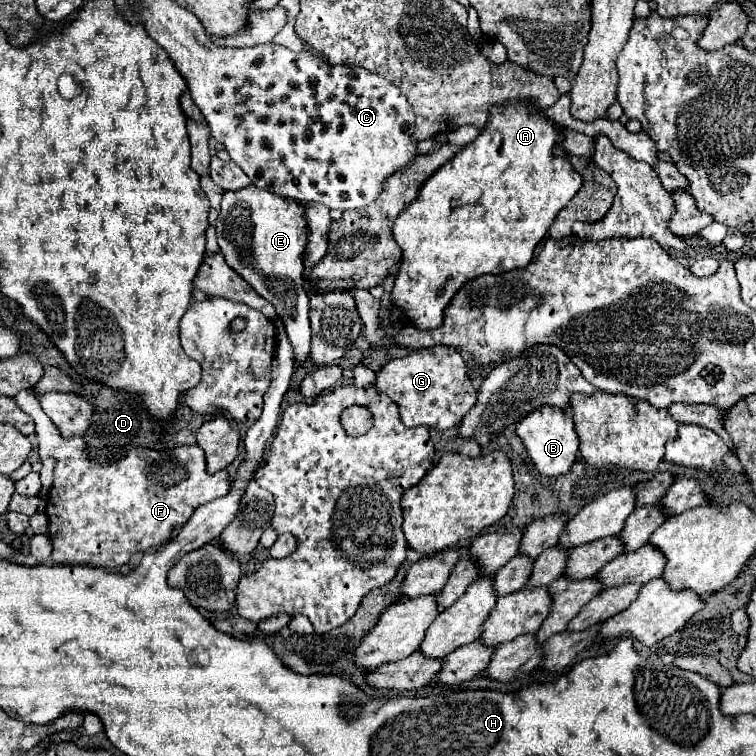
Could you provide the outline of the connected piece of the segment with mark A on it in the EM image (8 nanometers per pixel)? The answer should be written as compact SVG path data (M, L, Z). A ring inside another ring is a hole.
M509 103L505 107L493 107L491 109L489 123L483 127L481 135L475 141L471 141L467 147L463 147L441 169L437 169L431 175L431 179L427 179L425 185L421 187L419 197L395 221L393 237L395 237L397 245L401 247L401 267L399 267L399 273L395 277L393 291L391 291L391 305L393 305L391 321L407 321L407 323L411 323L417 329L441 327L443 325L443 317L445 317L445 309L449 307L453 295L463 287L463 283L467 283L467 281L471 281L471 279L475 279L479 275L487 275L487 273L505 273L505 271L511 271L511 269L523 269L523 267L527 267L531 263L537 243L543 237L547 237L547 231L549 231L553 219L557 217L557 213L563 207L567 207L567 203L579 191L579 185L581 185L581 175L573 171L569 159L565 155L561 155L561 153L555 153L559 149L559 141L561 139L563 139L563 129L557 127L555 123L551 123L549 119L545 119L541 109L537 109L535 105L527 105L527 103L513 103L511 105Z

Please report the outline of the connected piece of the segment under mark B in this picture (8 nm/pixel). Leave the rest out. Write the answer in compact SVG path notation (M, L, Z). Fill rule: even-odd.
M549 405L539 407L537 411L527 415L525 419L521 419L521 423L517 425L517 435L525 443L527 453L531 457L537 473L541 473L545 477L567 475L571 471L573 463L577 461L579 439L577 439L577 433L575 433L573 419L557 407L549 407Z

